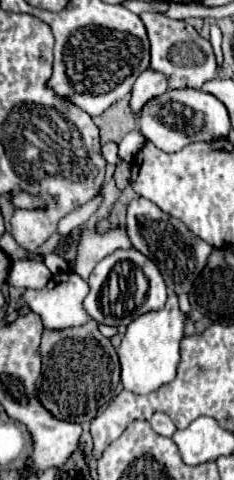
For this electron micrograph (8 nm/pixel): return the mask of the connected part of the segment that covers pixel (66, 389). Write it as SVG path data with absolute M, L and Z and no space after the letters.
M87 322L83 326L71 326L63 330L45 330L39 350L43 358L41 378L37 380L37 392L41 404L59 420L77 422L77 424L93 420L97 416L101 398L109 400L115 394L115 388L119 384L119 360L115 348L111 346L109 338L103 338L103 334L97 328L97 322Z

